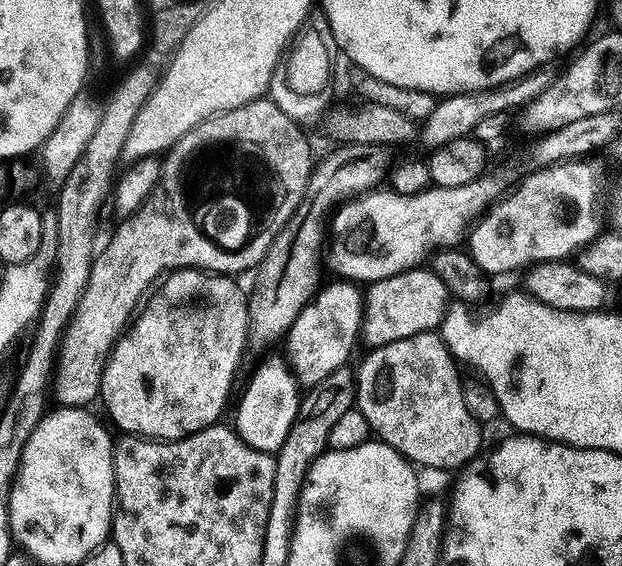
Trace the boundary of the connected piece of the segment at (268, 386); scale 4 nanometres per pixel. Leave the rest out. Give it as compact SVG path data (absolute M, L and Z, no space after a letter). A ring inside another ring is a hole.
M271 357L255 369L243 398L239 401L239 410L235 413L233 428L247 445L262 453L276 454L295 422L301 400L301 385L286 360ZM284 361L284 362L283 362Z

